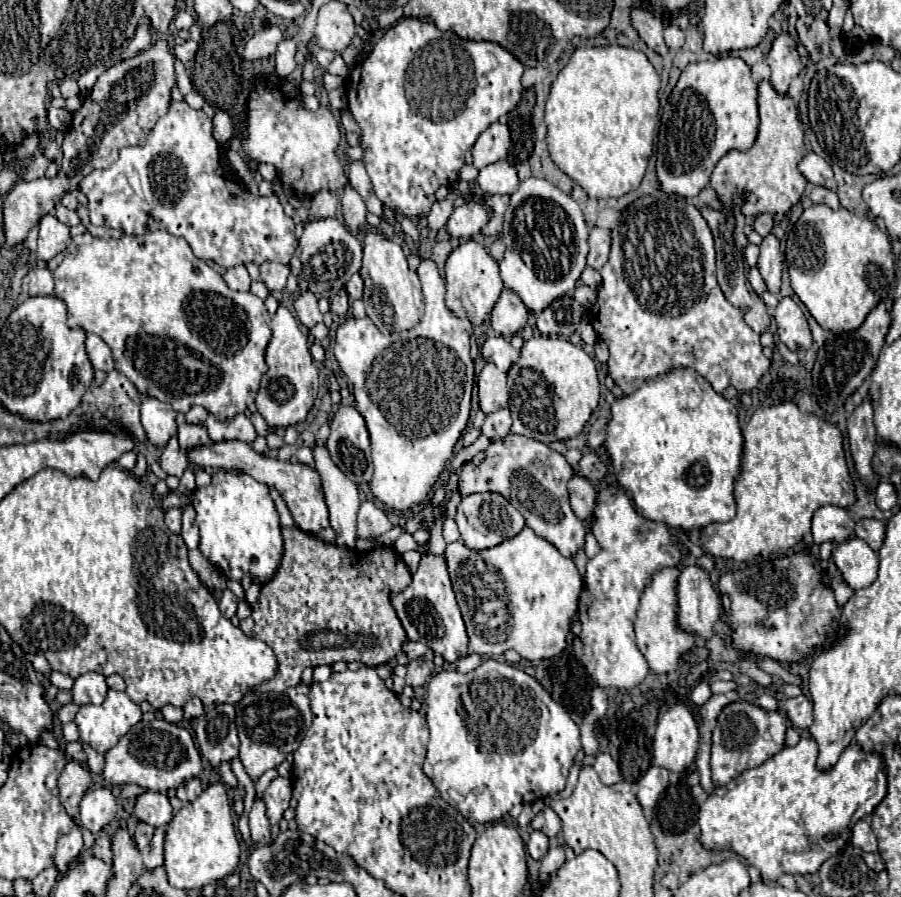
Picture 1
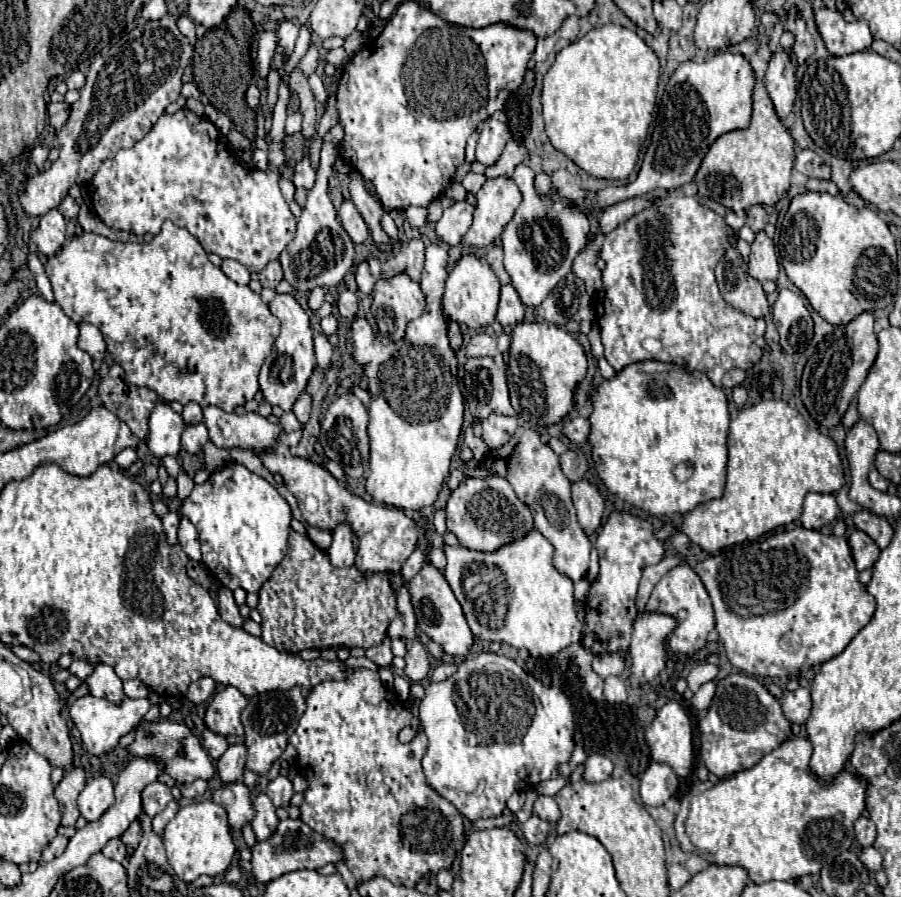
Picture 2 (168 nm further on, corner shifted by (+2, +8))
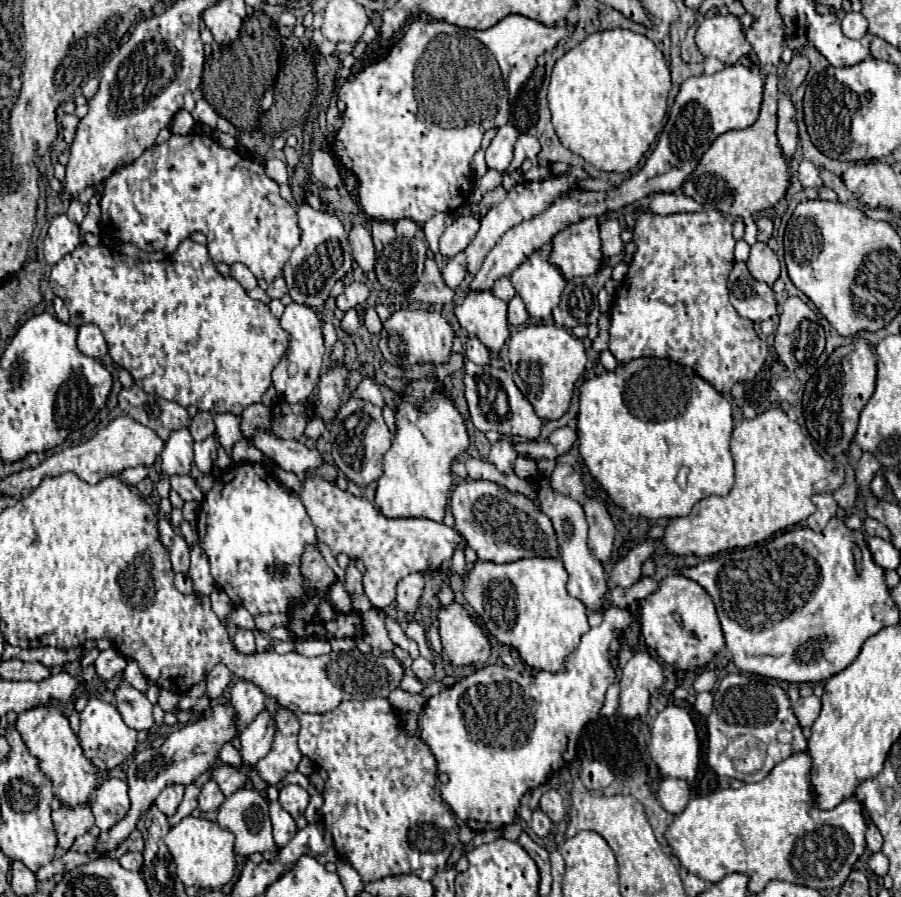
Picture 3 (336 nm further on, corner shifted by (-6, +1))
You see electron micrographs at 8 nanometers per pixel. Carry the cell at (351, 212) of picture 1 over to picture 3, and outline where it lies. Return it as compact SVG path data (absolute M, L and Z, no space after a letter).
M355 223L349 233L349 245L357 265L363 271L371 271L375 265L375 249L373 249L373 239L369 235L369 229L363 227L361 223Z

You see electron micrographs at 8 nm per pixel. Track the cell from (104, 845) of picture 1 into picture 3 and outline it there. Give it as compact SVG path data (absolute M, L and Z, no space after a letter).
M125 853L125 855L119 859L119 863L121 863L125 869L129 869L129 871L139 871L141 865L143 865L143 857L141 857L141 853Z

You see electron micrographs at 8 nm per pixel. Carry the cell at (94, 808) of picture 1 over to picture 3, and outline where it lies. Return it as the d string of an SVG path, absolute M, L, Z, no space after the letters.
M121 779L103 781L95 791L95 801L91 803L91 809L95 815L95 825L101 831L111 829L129 811L127 783Z

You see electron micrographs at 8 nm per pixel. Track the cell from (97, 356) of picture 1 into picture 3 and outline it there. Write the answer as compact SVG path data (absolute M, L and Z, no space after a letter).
M83 325L79 327L79 335L77 335L77 347L95 359L101 359L103 355L107 355L107 341L101 333L101 329L97 325Z

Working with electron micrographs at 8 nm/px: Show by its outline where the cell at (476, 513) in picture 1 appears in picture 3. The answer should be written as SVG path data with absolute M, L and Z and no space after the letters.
M461 481L453 491L455 529L481 561L509 563L523 557L559 557L549 517L525 497L515 497L491 481Z

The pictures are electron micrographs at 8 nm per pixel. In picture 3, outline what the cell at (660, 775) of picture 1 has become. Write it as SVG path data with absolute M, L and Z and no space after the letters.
M665 777L663 783L659 785L657 799L667 813L673 813L673 815L681 813L685 809L685 805L689 803L689 785L687 785L687 781L675 779L675 777Z

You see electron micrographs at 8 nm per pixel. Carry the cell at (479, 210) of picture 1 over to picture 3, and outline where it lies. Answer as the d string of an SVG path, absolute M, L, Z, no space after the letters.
M461 215L457 217L441 235L439 239L439 251L443 257L453 257L461 253L477 235L479 231L479 219L473 215Z

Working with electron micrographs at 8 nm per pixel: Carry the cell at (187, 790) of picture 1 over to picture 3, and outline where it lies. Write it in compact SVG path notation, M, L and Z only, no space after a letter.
M209 781L201 787L201 795L197 797L201 811L215 811L225 801L225 795L219 791L215 781Z

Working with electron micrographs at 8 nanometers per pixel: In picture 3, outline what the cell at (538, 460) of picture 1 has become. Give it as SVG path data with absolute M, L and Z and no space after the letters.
M537 475L531 481L537 485L535 503L541 507L541 511L545 511L545 515L549 515L549 519L553 523L553 529L555 529L555 535L557 535L559 555L561 555L563 565L569 573L567 591L569 591L571 597L577 597L579 601L583 601L585 607L595 611L597 607L601 607L603 595L607 591L607 573L605 573L601 561L587 547L587 521L585 521L583 507L575 499L569 499L567 495L561 495L559 491L553 491L553 487L549 487L549 477Z

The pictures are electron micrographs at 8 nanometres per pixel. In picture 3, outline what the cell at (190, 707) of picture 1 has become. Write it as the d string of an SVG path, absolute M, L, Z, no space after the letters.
M223 663L215 665L213 671L207 675L205 697L209 697L209 699L217 699L217 697L223 693L223 689L229 685L229 681L231 681L231 673L229 673L229 669L227 669Z

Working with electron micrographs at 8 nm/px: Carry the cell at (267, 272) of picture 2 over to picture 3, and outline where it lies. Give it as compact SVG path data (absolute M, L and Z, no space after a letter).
M277 277L273 283L269 283L267 287L267 295L271 299L281 299L283 295L287 293L287 285L285 285L285 279L283 277Z

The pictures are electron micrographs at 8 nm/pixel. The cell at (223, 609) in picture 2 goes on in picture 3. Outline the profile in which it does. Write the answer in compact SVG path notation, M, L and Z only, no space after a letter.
M237 629L233 643L241 653L253 653L255 651L255 637L249 629Z

